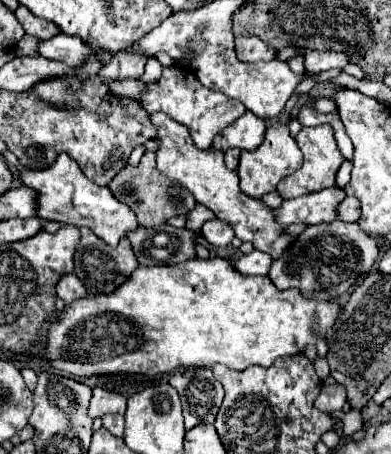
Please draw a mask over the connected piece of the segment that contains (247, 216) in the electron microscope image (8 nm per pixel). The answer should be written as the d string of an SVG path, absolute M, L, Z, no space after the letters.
M154 112L150 114L150 120L156 128L156 136L152 138L158 144L156 156L158 156L158 168L164 176L180 182L190 190L190 194L196 198L196 202L210 208L220 220L228 222L234 230L234 234L242 242L252 242L256 250L268 252L272 258L280 258L282 250L294 240L284 232L282 226L274 222L272 210L264 206L260 200L250 198L244 194L238 186L238 174L234 170L228 170L224 164L224 152L222 150L200 150L194 146L194 140L190 136L190 130L182 126L180 122L174 122L168 114Z

